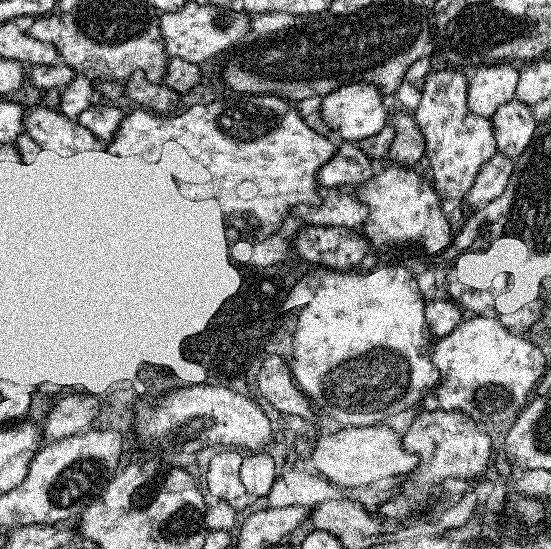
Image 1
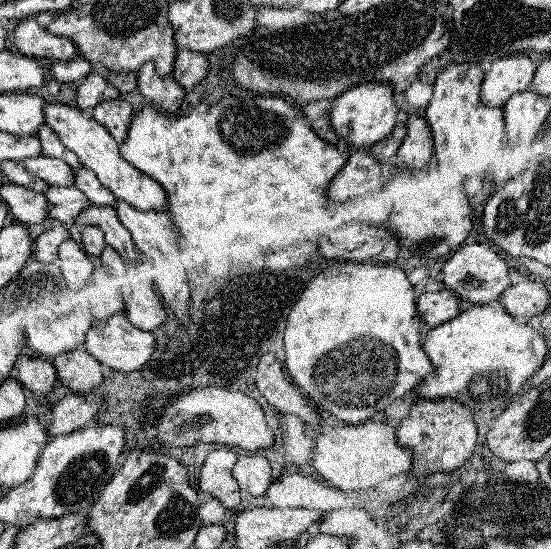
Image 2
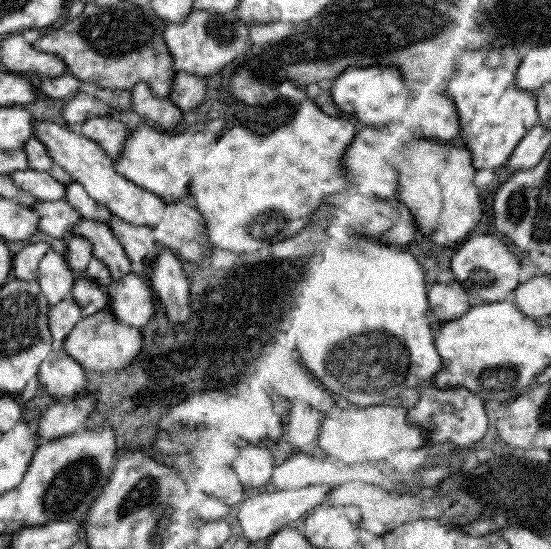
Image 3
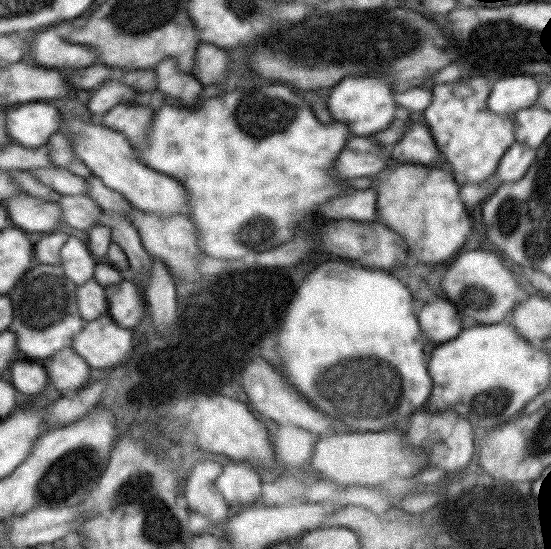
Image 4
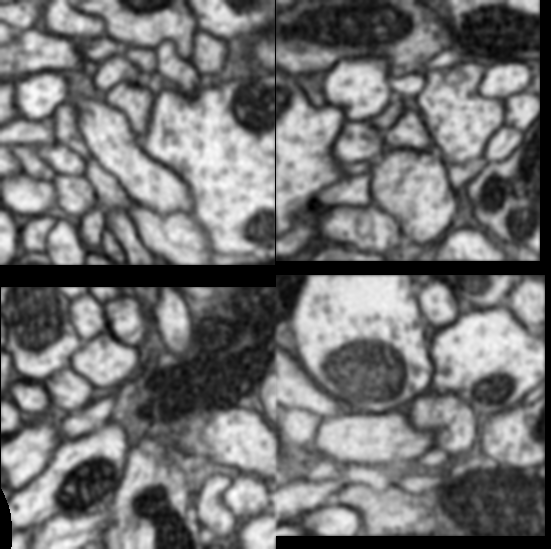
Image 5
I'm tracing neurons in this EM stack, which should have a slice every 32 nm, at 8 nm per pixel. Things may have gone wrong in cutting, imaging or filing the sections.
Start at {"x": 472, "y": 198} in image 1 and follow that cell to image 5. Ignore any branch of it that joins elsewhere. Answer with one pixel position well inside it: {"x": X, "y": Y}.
{"x": 505, "y": 141}

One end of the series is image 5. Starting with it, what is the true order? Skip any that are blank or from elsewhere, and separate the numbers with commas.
5, 4, 3, 2, 1

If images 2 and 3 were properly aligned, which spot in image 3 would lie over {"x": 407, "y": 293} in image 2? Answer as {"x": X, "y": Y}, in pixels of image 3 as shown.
{"x": 418, "y": 283}

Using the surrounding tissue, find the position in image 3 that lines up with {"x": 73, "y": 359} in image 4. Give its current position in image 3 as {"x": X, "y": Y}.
{"x": 62, "y": 361}

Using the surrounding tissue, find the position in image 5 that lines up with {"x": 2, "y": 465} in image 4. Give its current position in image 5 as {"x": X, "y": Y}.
{"x": 18, "y": 477}

